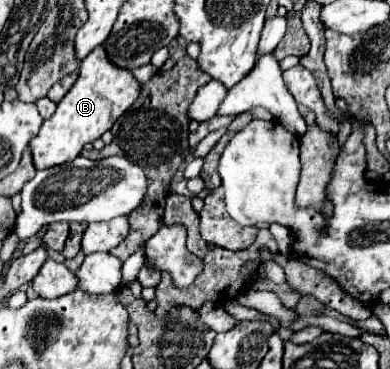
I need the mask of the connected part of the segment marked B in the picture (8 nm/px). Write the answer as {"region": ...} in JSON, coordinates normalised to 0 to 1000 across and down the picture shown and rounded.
{"region":[[[246,125],[210,163],[205,206],[190,238],[179,238],[179,249],[149,276],[144,304],[123,325],[113,325],[103,363],[82,374],[77,401],[87,450],[108,461],[190,434],[215,390],[231,390],[236,379],[256,374],[272,352],[287,347],[297,320],[349,276],[359,244],[364,228],[344,211],[344,201],[333,190],[287,173],[277,163],[267,125]]]}

